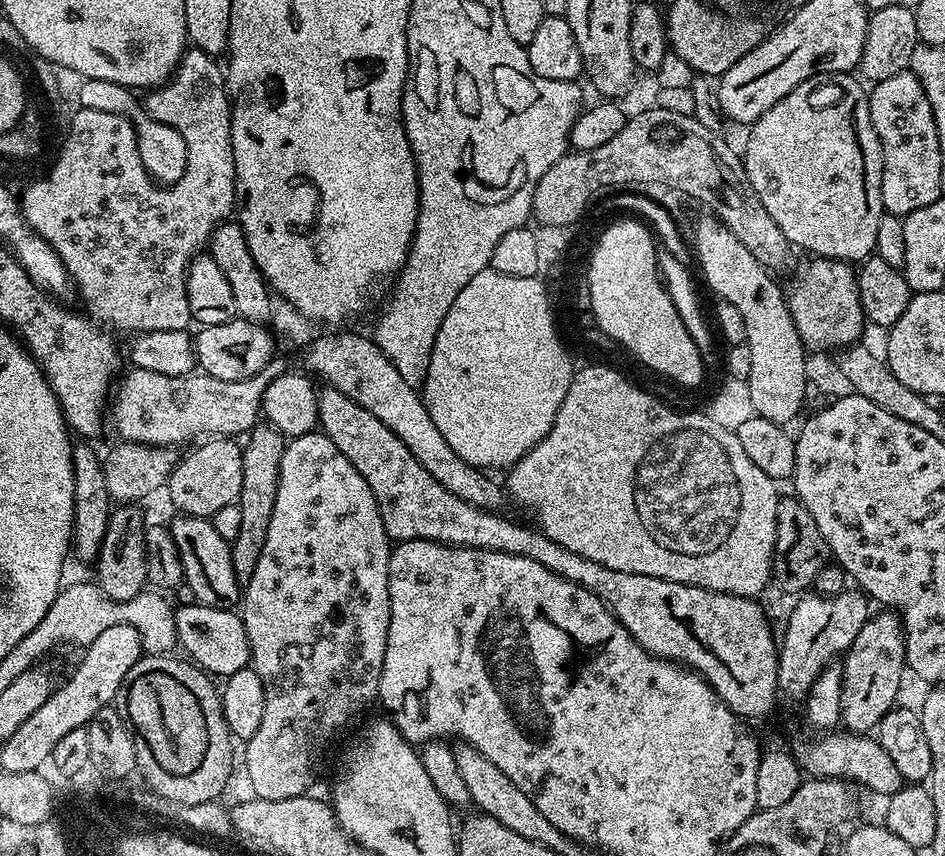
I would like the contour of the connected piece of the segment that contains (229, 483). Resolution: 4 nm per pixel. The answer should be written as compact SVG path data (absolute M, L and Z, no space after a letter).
M208 438L193 448L196 449L189 456L181 455L177 459L176 468L166 485L166 493L172 499L177 513L210 518L218 510L222 510L222 506L230 506L240 499L242 448L232 438Z

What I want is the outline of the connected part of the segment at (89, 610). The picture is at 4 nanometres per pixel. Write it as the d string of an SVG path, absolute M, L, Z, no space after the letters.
M68 584L61 587L54 598L51 608L64 608L64 620L72 622L72 632L64 632L64 646L80 644L87 646L106 630L115 624L134 626L140 635L143 651L148 654L168 654L177 643L175 611L173 605L163 600L159 591L145 590L129 600L112 600L106 596L99 584Z

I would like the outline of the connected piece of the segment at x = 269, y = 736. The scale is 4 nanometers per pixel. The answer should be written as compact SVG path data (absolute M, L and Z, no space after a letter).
M313 430L293 436L287 441L280 463L280 481L278 494L274 498L274 514L270 514L270 530L266 530L266 546L262 546L262 558L258 558L258 566L254 566L254 574L246 585L246 595L242 600L242 619L248 635L251 652L250 667L262 678L266 694L266 710L262 714L262 726L248 741L244 752L244 768L248 771L248 780L252 783L251 795L268 800L292 799L305 795L312 784L312 771L316 768L316 759L320 751L336 736L339 728L344 728L368 703L377 699L380 691L380 675L382 662L386 658L386 638L390 626L390 590L388 589L388 563L392 557L392 548L384 523L380 517L380 507L376 504L370 486L366 486L366 478L358 474L358 470L334 446L329 436L323 431Z

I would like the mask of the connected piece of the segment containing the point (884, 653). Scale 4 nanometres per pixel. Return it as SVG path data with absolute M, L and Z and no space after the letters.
M880 610L877 616L875 613L864 623L862 630L858 630L858 638L854 638L842 663L844 685L840 724L850 732L871 733L879 725L881 718L891 712L897 703L896 695L900 692L904 672L906 676L904 625L899 615L892 610Z

